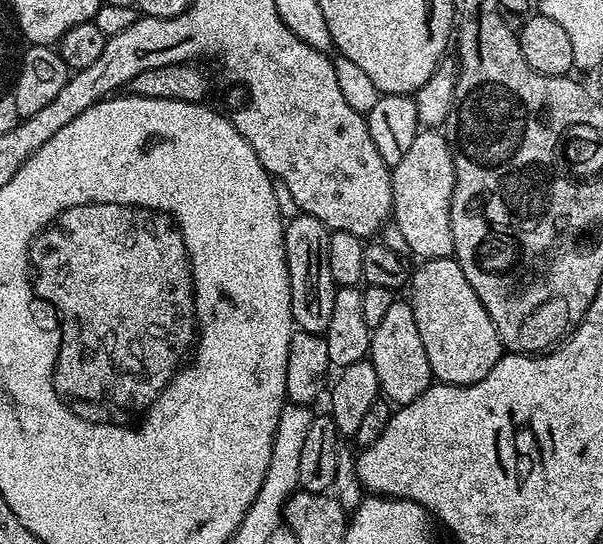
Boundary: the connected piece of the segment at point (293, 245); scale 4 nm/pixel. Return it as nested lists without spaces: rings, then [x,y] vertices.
[[[297,214],[285,223],[284,249],[290,278],[290,298],[292,299],[292,322],[301,332],[325,333],[334,314],[334,298],[337,284],[330,274],[328,238],[330,229],[316,216]]]

